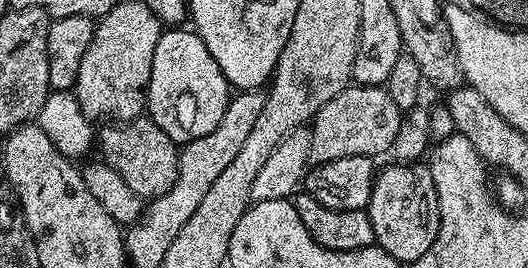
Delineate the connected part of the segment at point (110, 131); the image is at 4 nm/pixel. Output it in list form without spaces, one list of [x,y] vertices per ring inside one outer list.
[[[139,116],[130,122],[106,124],[96,134],[96,150],[101,161],[107,162],[120,176],[124,176],[124,184],[132,188],[143,200],[158,198],[172,184],[176,184],[178,175],[179,147],[165,134],[149,116]]]

